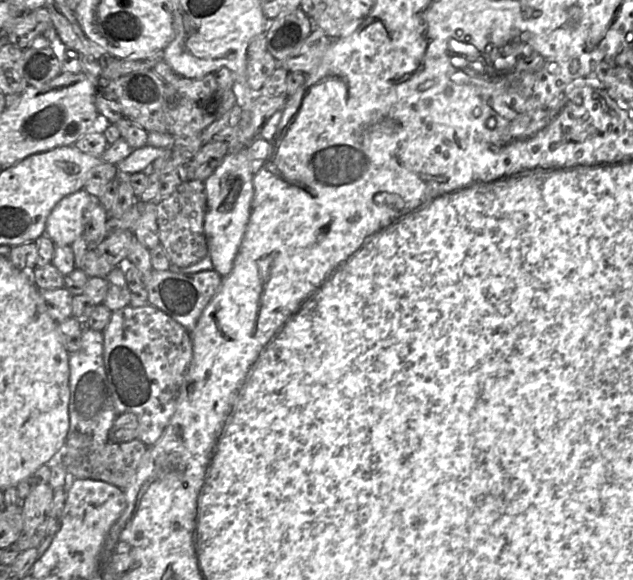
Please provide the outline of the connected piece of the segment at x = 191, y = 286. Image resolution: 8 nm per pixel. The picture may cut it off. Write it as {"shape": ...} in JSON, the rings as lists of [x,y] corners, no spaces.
{"shape":[[[152,269],[149,277],[145,279],[148,302],[181,324],[188,332],[192,332],[204,310],[219,291],[223,279],[214,270],[195,274],[177,274],[170,270],[157,271]]]}

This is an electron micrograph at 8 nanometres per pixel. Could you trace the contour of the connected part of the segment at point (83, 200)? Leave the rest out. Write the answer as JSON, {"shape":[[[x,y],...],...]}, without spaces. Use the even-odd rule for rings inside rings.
{"shape":[[[84,189],[65,196],[49,214],[45,234],[56,246],[71,245],[83,234],[86,213],[95,200]]]}

